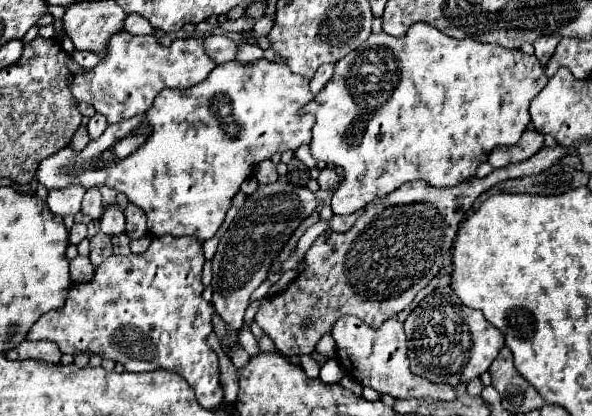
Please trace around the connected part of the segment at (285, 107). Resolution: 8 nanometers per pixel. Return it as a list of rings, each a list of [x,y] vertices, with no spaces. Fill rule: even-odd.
[[[265,58],[257,62],[225,62],[219,64],[199,86],[191,86],[175,96],[175,90],[163,90],[151,110],[147,114],[123,120],[119,124],[111,124],[99,140],[87,144],[85,150],[73,152],[69,146],[45,158],[39,164],[37,180],[51,188],[65,188],[69,184],[79,182],[85,188],[93,186],[109,186],[117,192],[123,192],[129,202],[139,206],[147,214],[149,234],[163,236],[195,236],[205,242],[215,236],[219,226],[225,220],[227,210],[231,208],[233,196],[239,192],[243,180],[253,176],[255,166],[261,160],[269,160],[273,154],[283,154],[287,150],[297,150],[303,144],[311,142],[311,126],[315,118],[311,114],[303,114],[301,108],[315,98],[309,90],[309,80],[297,76],[289,70],[287,64],[275,64]],[[127,136],[149,136],[145,144],[141,144],[127,158],[117,158],[113,148],[119,140]]]

